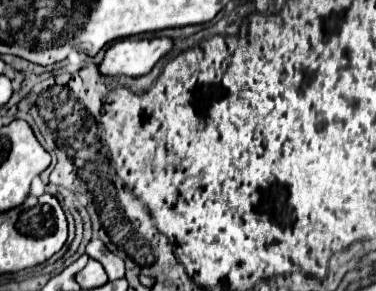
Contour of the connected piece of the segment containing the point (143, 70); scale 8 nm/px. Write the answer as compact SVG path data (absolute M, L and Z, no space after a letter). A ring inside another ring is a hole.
M124 38L116 40L98 64L104 76L138 78L152 70L152 66L172 48L170 38Z

